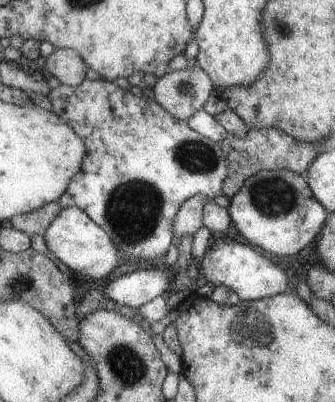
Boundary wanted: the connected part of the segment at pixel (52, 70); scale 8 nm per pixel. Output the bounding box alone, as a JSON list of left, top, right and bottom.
[46,48,87,86]

